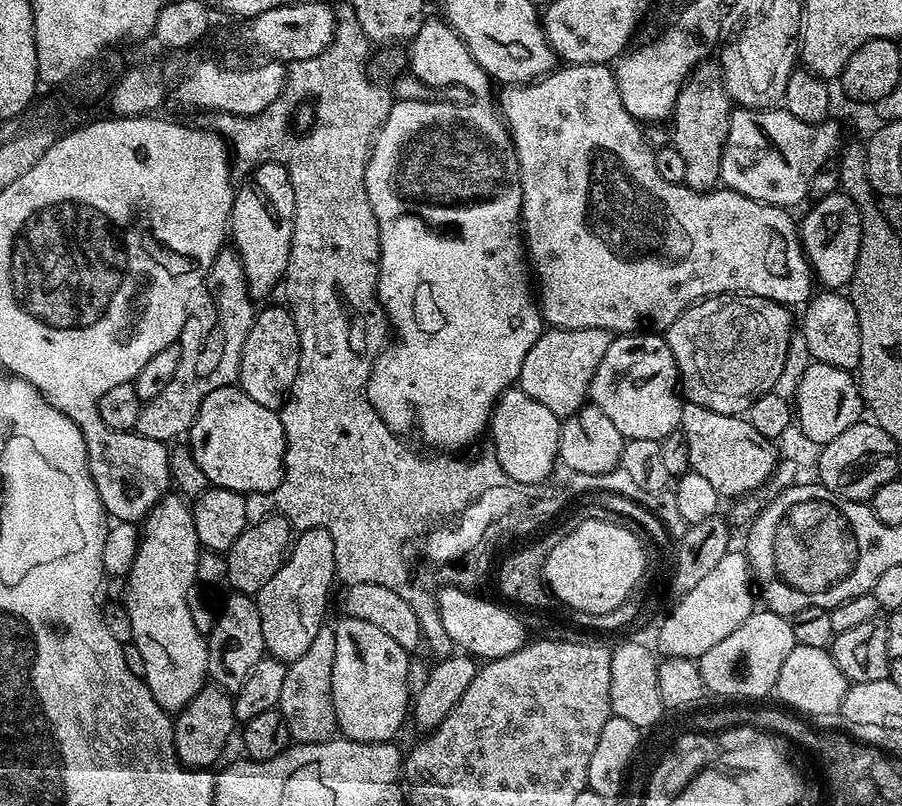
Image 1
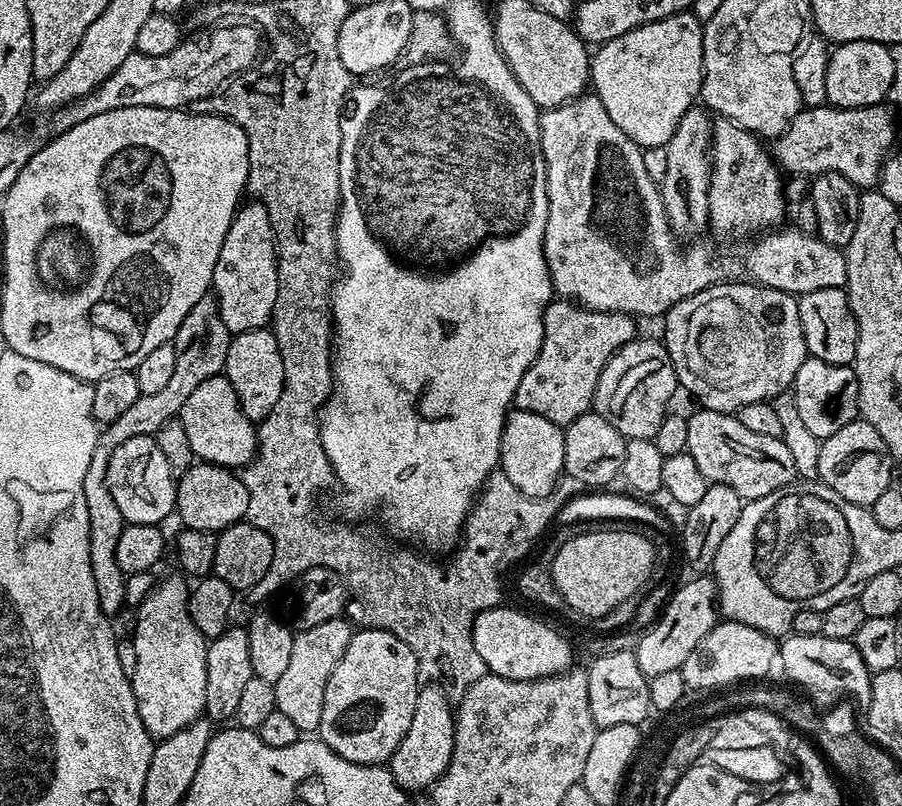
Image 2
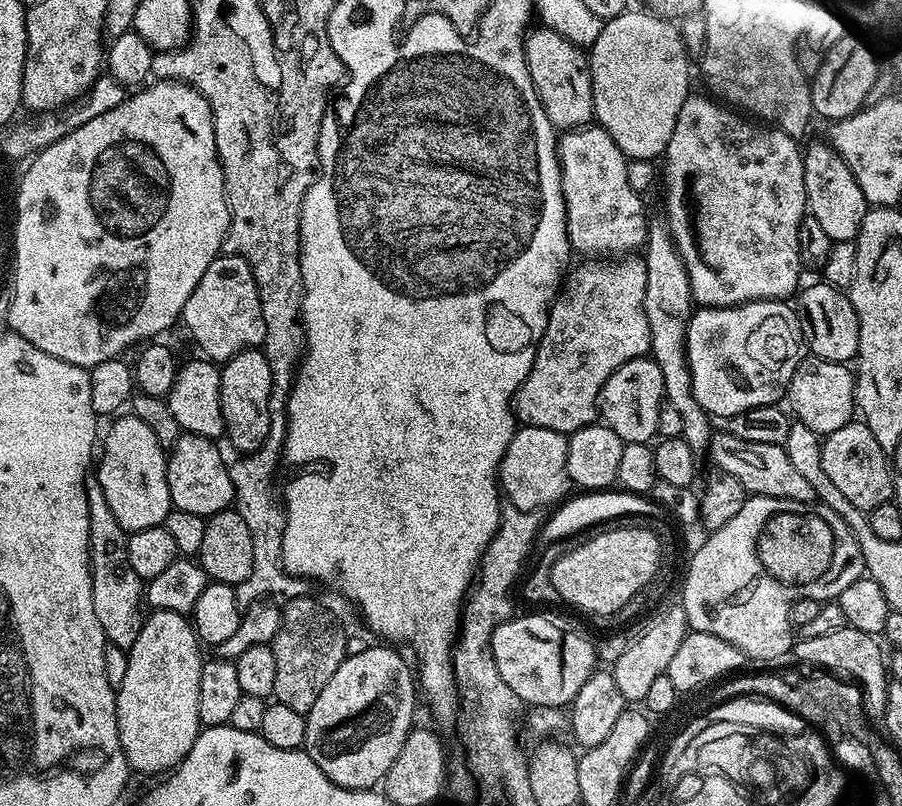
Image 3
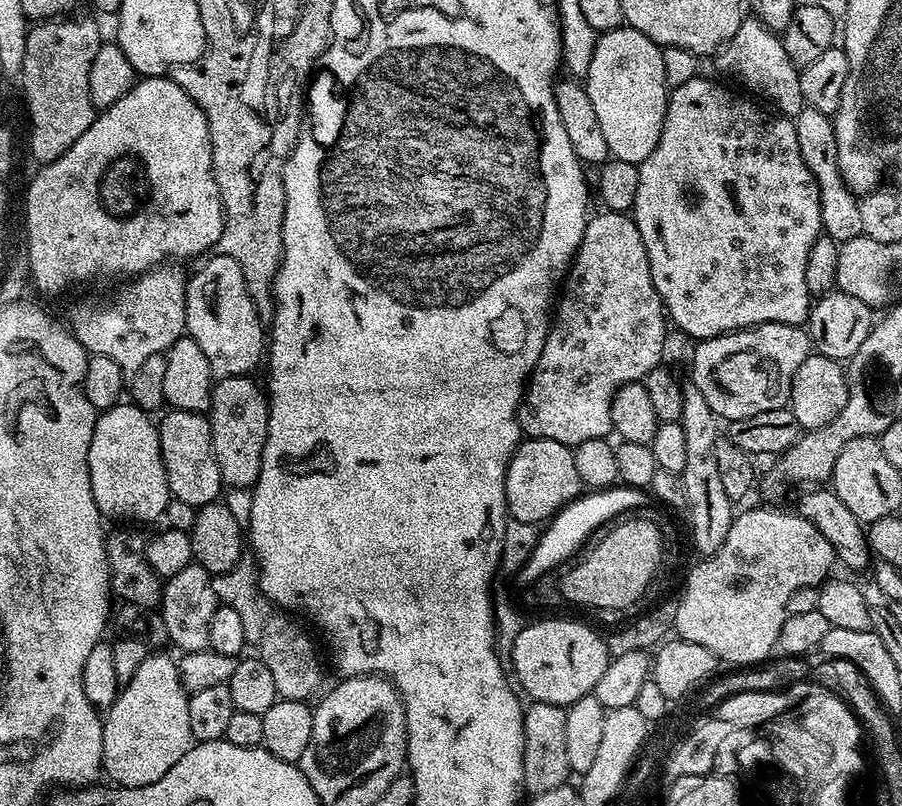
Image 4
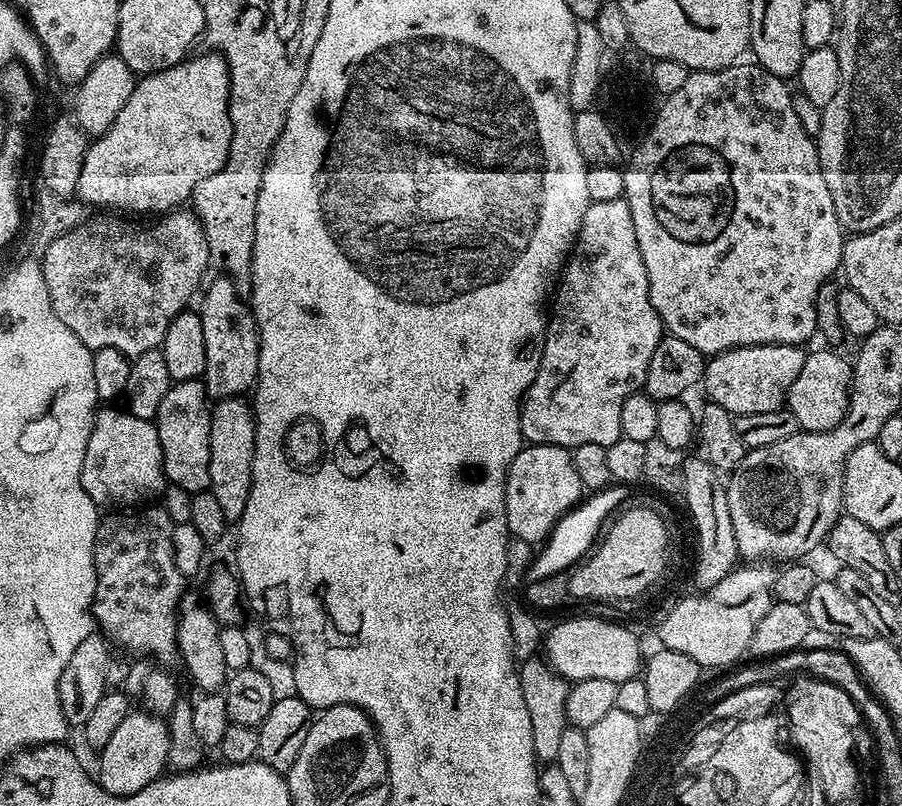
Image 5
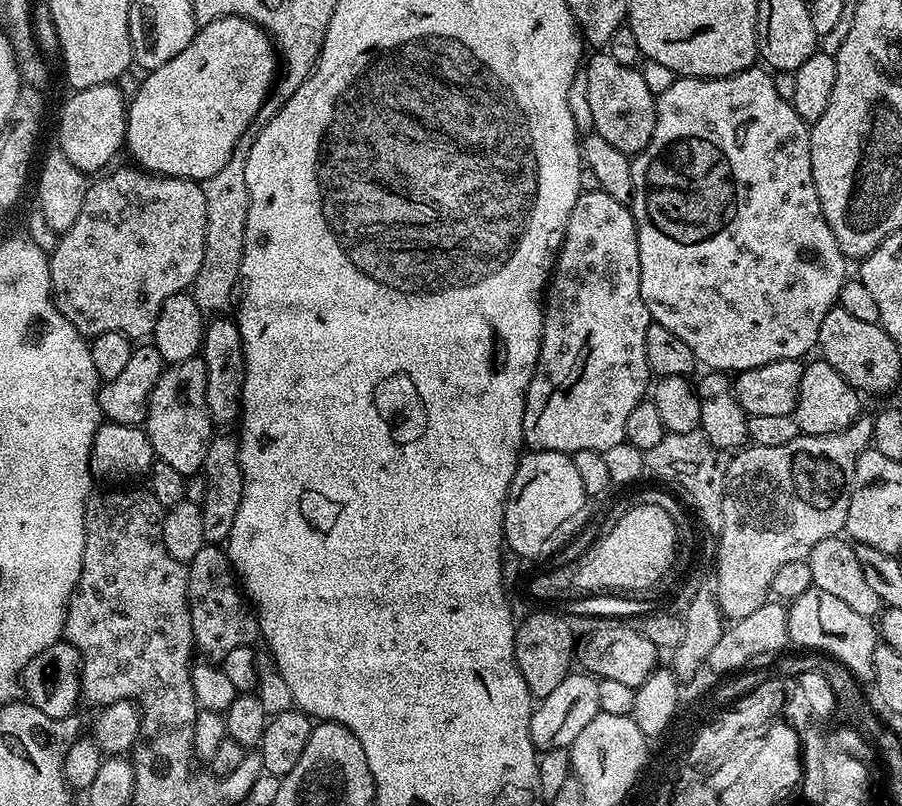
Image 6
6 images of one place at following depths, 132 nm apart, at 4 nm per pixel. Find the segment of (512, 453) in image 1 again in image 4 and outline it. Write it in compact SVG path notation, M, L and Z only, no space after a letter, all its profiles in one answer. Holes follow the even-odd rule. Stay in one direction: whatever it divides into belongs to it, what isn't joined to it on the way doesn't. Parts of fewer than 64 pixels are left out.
M535 438L521 439L508 463L508 473L504 479L508 514L518 522L530 522L543 525L552 520L556 513L581 495L582 485L578 478L578 470L574 467L574 451L569 445L553 440Z

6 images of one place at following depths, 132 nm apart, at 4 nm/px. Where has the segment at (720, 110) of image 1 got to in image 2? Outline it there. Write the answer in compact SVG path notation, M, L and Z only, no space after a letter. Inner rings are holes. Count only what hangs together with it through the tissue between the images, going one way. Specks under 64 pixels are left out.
M694 106L687 112L686 114L682 114L682 122L678 122L678 130L674 130L674 134L670 138L670 142L664 145L664 149L666 150L666 178L662 178L662 182L658 185L660 190L660 197L662 198L662 202L664 203L664 209L666 210L666 214L668 215L668 221L670 222L670 226L672 227L672 233L675 234L677 238L685 238L684 236L692 236L688 238L696 238L700 231L703 228L707 229L709 227L710 221L708 219L708 191L710 190L710 178L712 177L712 126L714 120L711 115L703 107Z

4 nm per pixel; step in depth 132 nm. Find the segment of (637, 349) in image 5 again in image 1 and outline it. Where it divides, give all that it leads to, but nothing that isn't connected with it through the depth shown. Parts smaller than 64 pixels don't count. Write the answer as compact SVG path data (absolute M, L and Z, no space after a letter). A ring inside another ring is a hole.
M549 327L541 331L522 362L518 387L530 394L534 402L542 402L542 406L554 415L572 416L589 399L594 370L598 370L598 362L602 362L602 354L606 354L613 339L613 333L601 328L566 330Z

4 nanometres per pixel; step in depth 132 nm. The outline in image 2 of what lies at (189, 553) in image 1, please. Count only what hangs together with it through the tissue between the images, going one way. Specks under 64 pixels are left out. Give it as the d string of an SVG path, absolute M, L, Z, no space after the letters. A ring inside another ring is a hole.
M175 575L168 576L165 580L157 579L148 596L144 597L135 609L136 626L131 637L134 654L138 654L138 663L135 664L134 674L130 678L134 698L138 702L142 726L157 741L165 740L170 734L178 734L178 730L201 719L206 702L206 654L209 641L198 630L198 626L194 626L194 618L190 618L189 581L183 575Z

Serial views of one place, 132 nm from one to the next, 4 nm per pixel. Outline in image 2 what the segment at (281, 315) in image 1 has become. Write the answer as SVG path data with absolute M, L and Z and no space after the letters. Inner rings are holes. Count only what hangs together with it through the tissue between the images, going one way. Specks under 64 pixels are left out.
M271 327L235 333L228 347L223 375L228 377L230 386L234 386L234 394L238 394L238 402L246 418L254 422L265 420L270 410L274 410L284 385L282 354Z

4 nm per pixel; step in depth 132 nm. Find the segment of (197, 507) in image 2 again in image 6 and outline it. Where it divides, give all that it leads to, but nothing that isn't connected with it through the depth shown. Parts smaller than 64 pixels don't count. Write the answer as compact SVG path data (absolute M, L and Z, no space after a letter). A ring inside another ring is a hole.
M199 355L165 367L150 394L148 416L142 427L148 433L156 460L166 462L166 466L174 466L174 470L185 478L197 475L203 469L214 425L206 406L206 366Z

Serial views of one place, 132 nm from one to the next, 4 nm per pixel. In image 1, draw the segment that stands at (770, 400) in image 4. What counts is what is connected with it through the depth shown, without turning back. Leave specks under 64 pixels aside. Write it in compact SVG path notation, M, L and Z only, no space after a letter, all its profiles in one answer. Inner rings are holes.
M725 294L710 296L684 309L684 313L666 330L666 339L676 359L678 384L687 403L706 406L718 414L739 416L762 394L773 391L778 373L786 362L786 350L794 331L787 307L757 296Z

